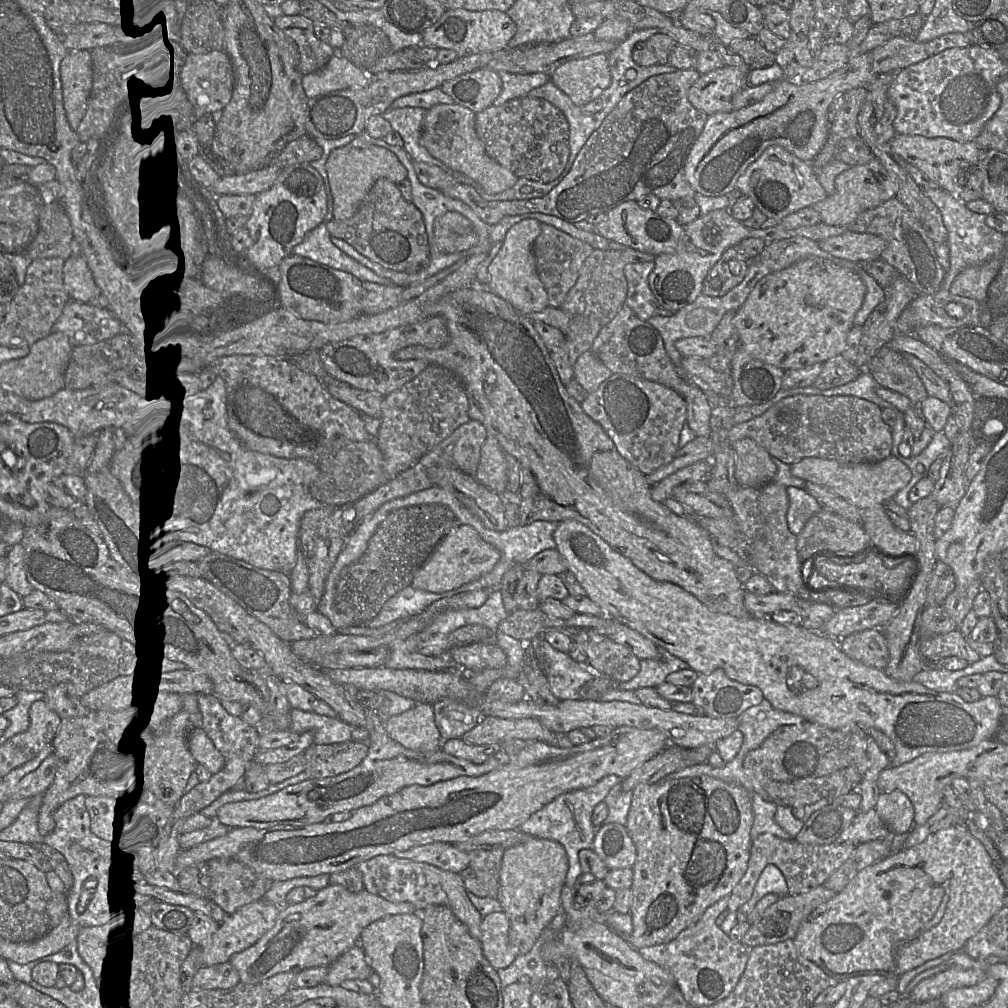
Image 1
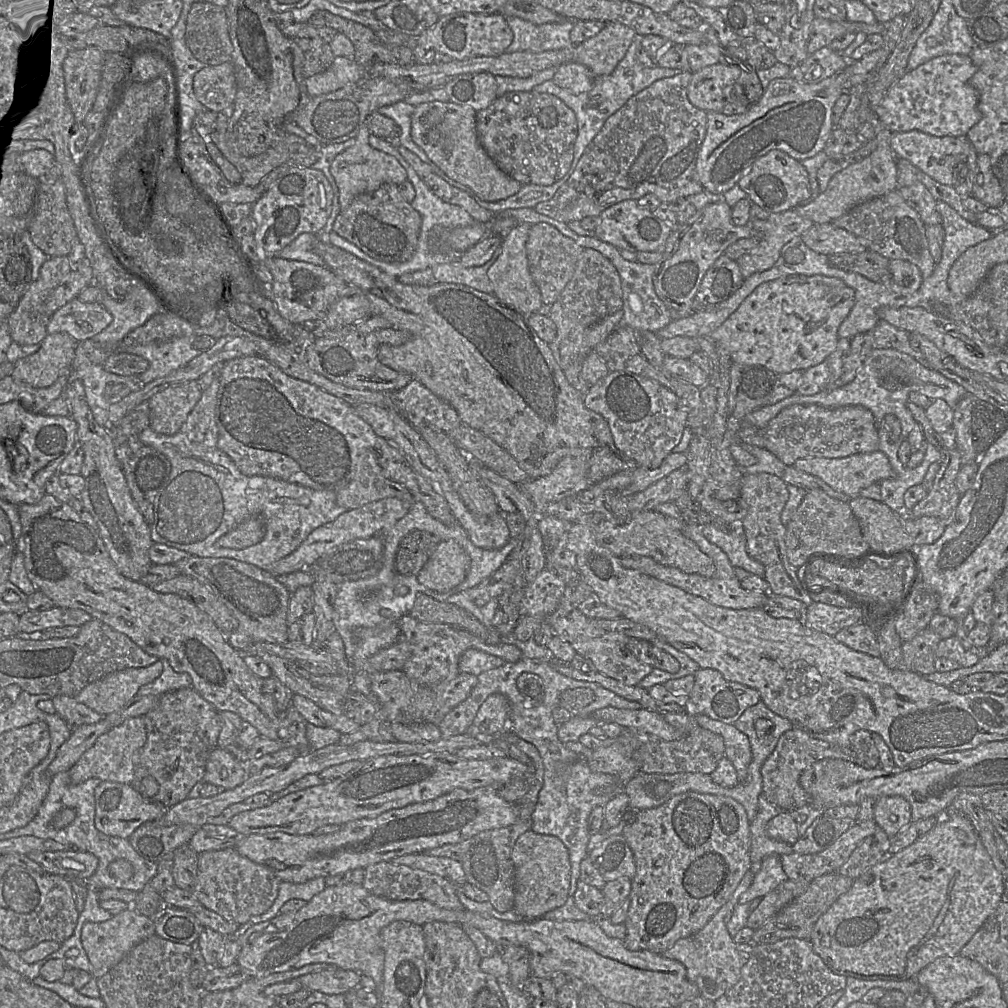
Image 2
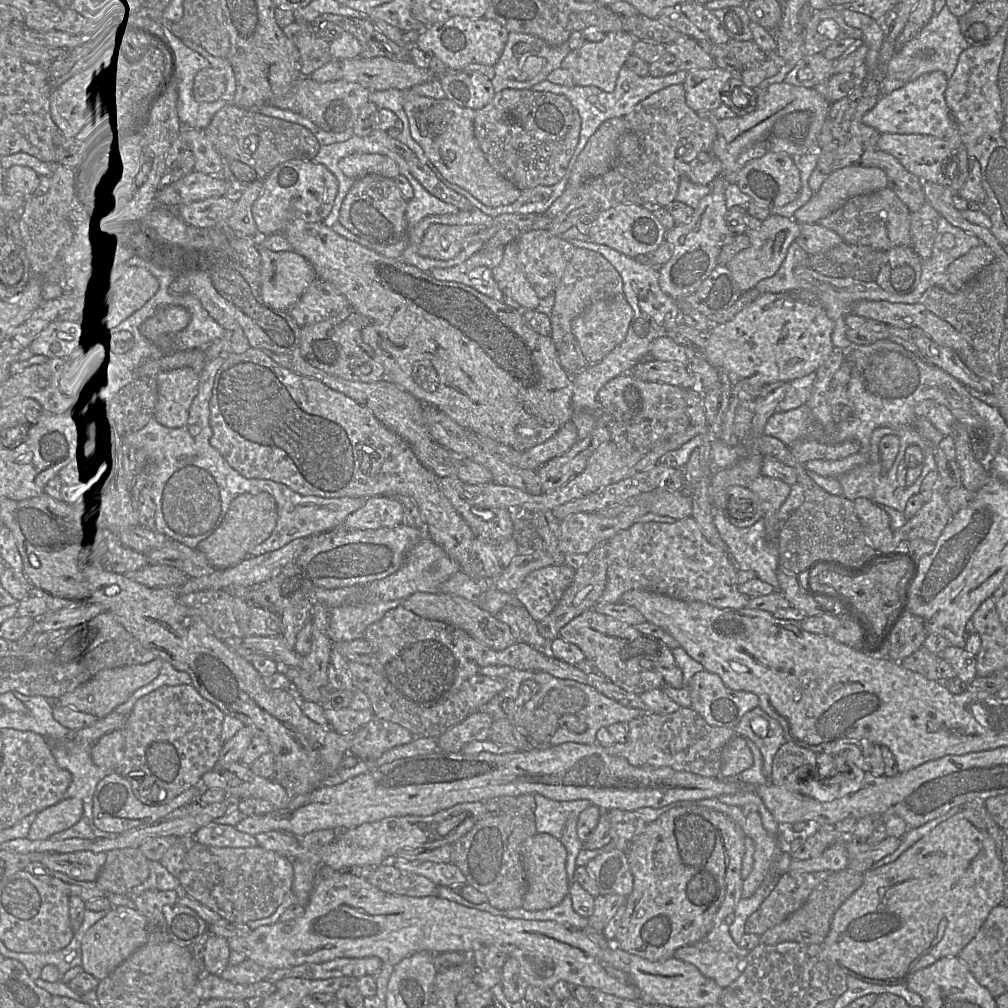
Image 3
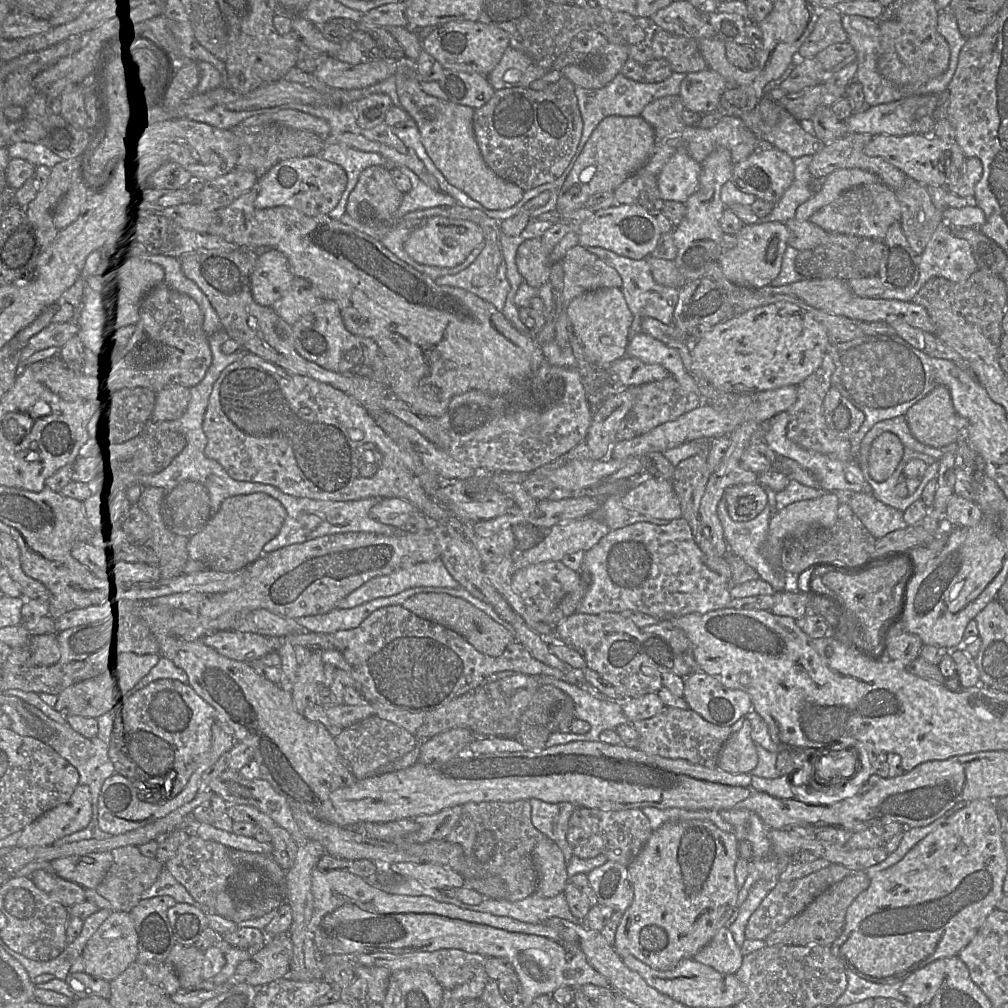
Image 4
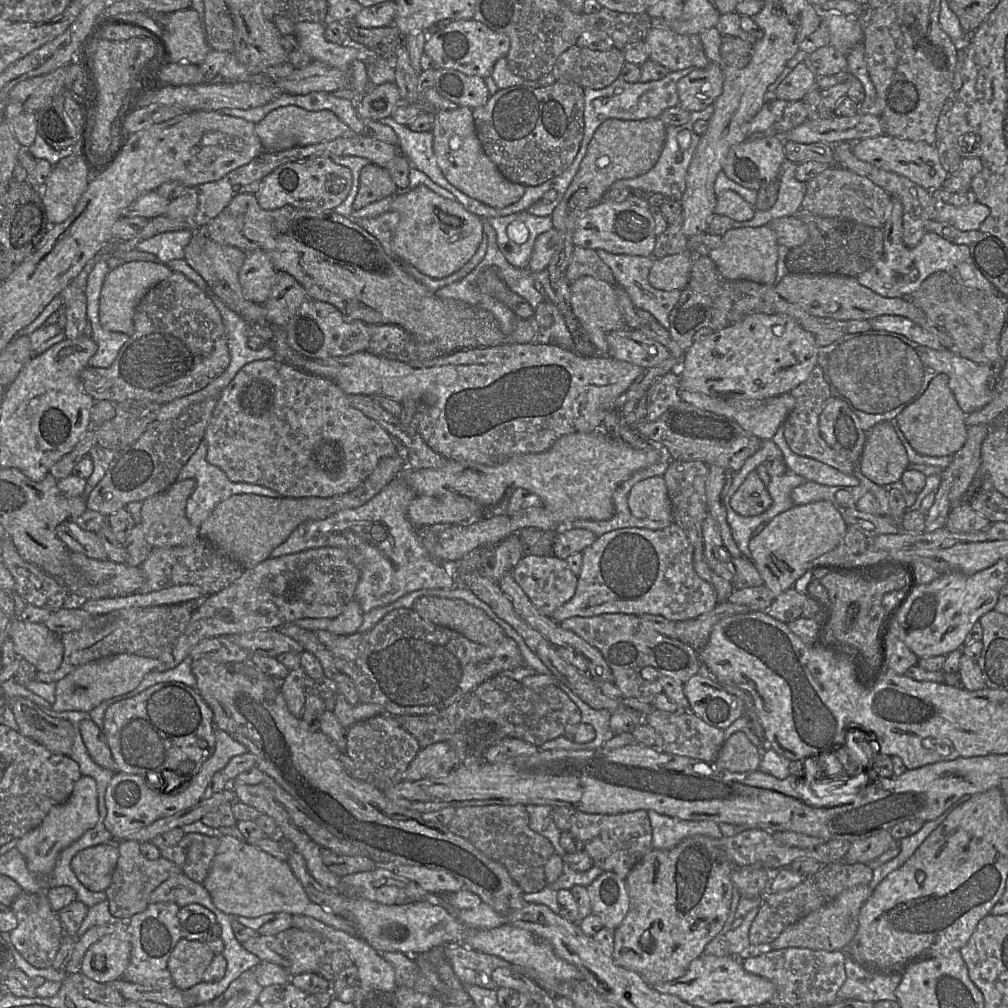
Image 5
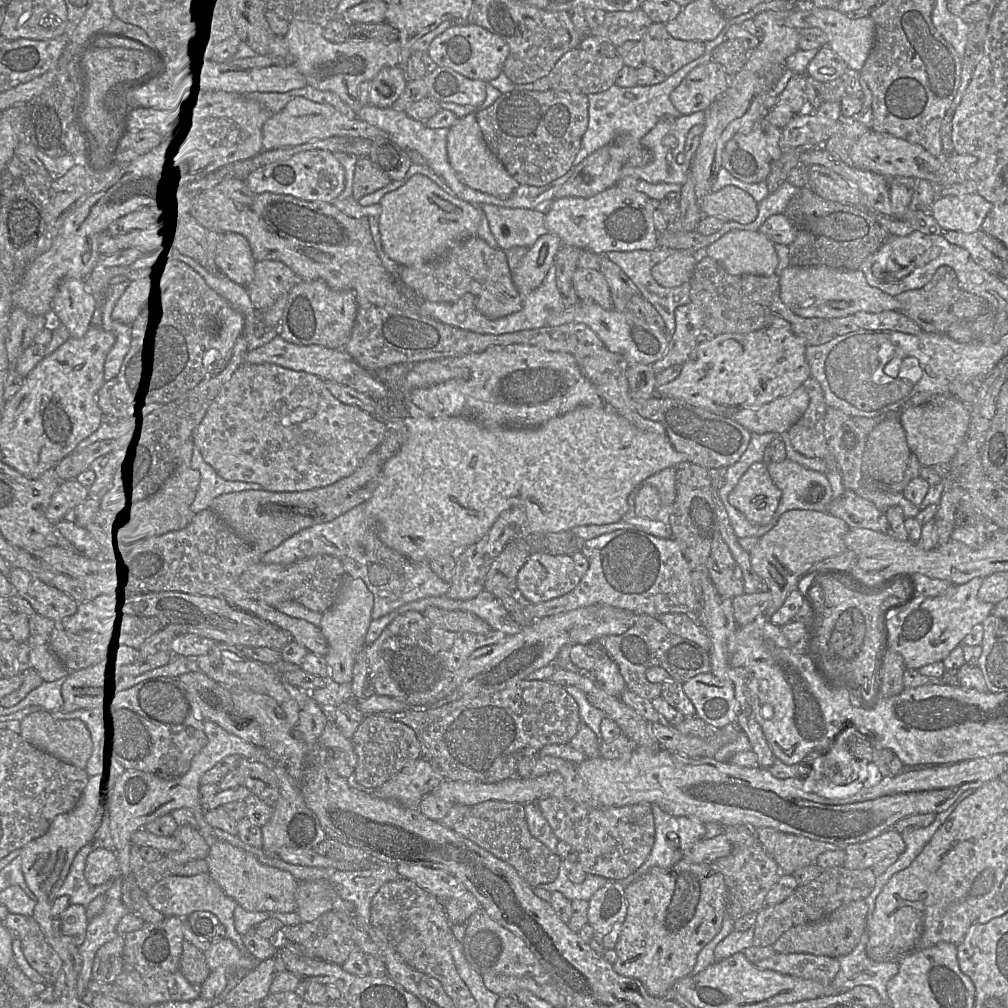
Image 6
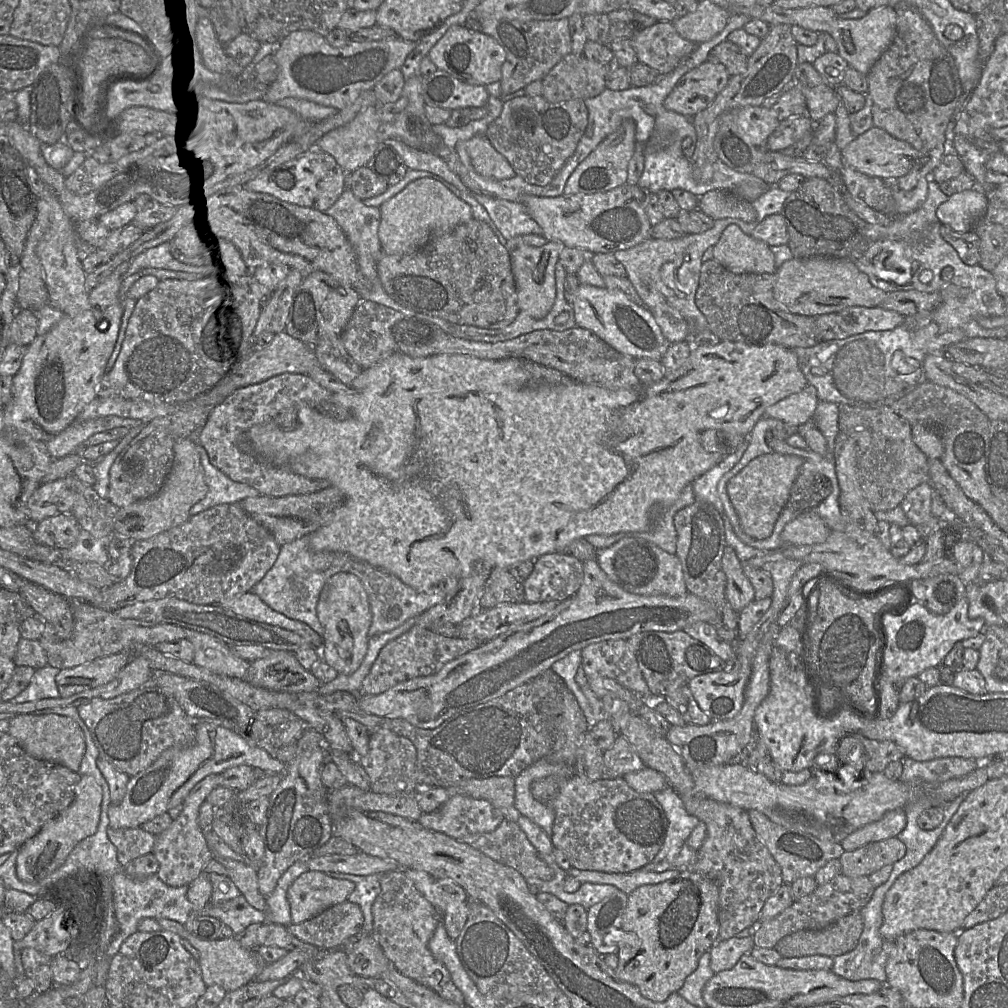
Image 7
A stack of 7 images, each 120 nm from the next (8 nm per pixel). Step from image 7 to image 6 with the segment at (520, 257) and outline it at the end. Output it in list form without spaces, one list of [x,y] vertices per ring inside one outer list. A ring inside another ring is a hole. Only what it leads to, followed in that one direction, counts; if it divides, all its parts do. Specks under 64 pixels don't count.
[[[548,233],[540,236],[529,248],[520,265],[512,273],[512,281],[521,298],[522,294],[529,293],[542,284],[562,245],[557,235]]]

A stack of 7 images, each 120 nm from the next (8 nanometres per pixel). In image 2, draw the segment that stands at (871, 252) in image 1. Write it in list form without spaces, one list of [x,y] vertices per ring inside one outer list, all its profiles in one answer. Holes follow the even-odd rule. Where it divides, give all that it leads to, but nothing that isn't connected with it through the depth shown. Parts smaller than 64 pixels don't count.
[[[832,223],[814,224],[800,237],[811,250],[827,256],[867,250],[863,239]]]

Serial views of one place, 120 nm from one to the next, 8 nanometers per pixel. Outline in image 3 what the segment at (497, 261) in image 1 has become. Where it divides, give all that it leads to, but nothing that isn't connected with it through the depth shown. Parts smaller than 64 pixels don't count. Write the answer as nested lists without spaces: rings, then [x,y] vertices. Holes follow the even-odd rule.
[[[517,241],[505,245],[503,259],[492,270],[492,274],[504,297],[517,302],[521,310],[538,307],[540,298],[524,275],[518,260]]]

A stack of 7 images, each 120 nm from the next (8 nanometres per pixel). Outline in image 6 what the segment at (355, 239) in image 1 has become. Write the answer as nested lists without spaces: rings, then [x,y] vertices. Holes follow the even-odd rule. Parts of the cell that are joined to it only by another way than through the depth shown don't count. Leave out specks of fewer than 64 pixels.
[[[361,157],[356,163],[352,198],[358,201],[386,187],[390,182],[391,179],[377,169],[368,157]]]

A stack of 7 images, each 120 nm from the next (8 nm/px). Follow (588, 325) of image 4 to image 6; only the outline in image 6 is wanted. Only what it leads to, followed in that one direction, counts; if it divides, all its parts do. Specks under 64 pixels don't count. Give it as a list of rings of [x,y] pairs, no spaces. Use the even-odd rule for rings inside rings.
[[[577,268],[573,287],[580,300],[591,300],[606,310],[614,308],[607,280],[599,270]]]

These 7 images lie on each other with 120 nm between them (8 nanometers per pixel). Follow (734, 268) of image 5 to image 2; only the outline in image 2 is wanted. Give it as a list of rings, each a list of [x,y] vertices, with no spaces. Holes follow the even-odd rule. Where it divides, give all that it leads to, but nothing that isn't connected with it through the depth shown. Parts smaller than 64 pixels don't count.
[[[795,209],[772,213],[767,221],[769,228],[761,235],[758,247],[736,260],[744,279],[770,269],[778,260],[783,246],[814,225],[811,220],[801,217]]]

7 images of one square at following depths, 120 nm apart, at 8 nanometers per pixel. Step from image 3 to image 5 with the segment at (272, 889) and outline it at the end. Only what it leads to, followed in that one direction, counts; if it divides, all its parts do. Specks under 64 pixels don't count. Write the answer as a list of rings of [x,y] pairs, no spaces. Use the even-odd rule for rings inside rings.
[[[185,834],[177,845],[161,849],[160,854],[178,865],[188,878],[203,883],[219,843],[219,836]]]

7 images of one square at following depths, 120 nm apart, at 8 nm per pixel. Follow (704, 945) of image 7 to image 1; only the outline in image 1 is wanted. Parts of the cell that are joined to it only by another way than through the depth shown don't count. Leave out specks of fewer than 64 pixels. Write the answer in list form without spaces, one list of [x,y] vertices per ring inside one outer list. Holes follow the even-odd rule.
[[[706,775],[686,778],[664,778],[653,784],[639,784],[632,790],[632,802],[628,812],[626,830],[636,846],[637,856],[632,866],[633,883],[631,886],[632,904],[630,914],[633,921],[633,932],[630,937],[625,937],[635,949],[646,946],[665,944],[675,939],[679,933],[694,925],[704,914],[706,909],[730,895],[733,888],[744,876],[751,855],[750,830],[753,824],[752,797],[742,786],[725,782]]]

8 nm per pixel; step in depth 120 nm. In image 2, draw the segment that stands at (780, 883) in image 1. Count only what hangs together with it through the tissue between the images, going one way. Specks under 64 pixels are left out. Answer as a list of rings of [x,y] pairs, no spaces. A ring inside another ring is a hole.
[[[771,854],[762,860],[760,870],[754,875],[749,888],[739,897],[738,904],[749,903],[758,897],[762,898],[788,879],[782,869],[780,856]]]

